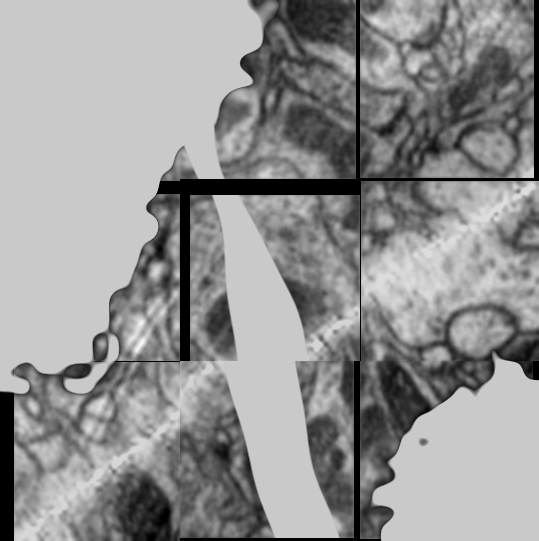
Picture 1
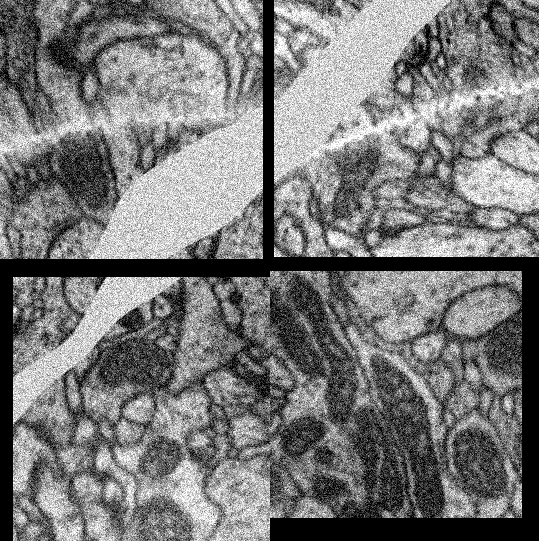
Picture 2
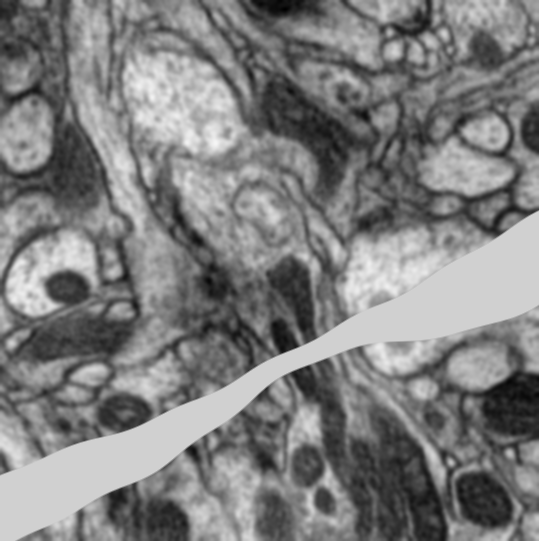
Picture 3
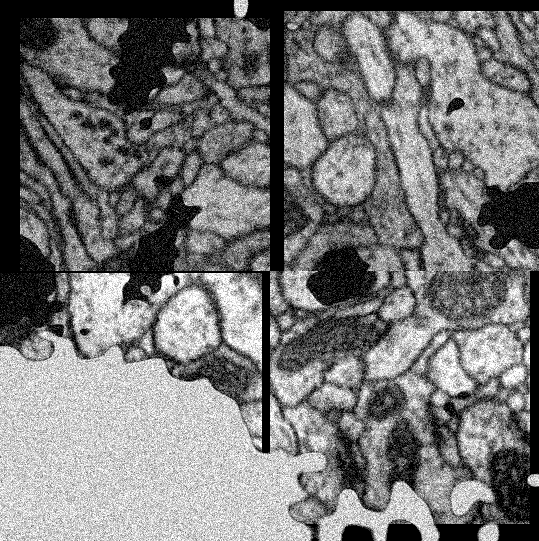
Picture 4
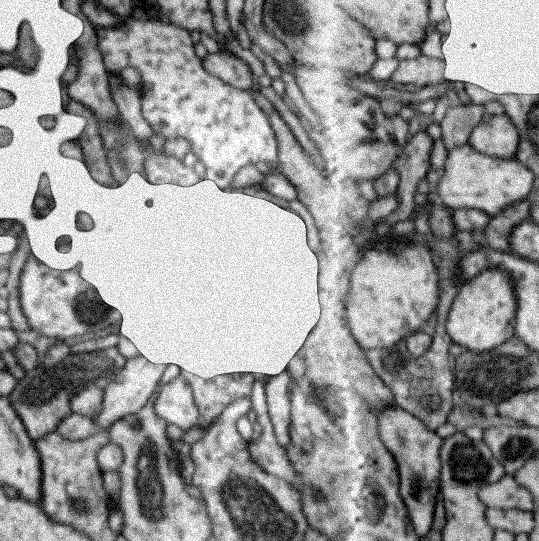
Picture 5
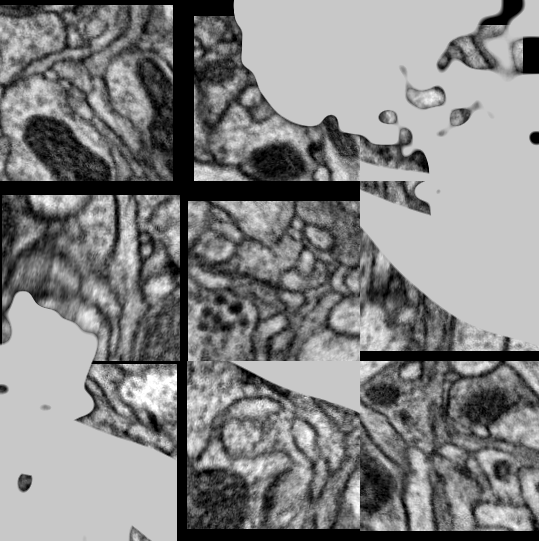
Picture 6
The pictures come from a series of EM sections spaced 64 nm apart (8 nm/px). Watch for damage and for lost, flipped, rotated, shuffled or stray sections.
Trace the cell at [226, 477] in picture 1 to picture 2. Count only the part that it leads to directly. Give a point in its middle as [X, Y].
[268, 506]

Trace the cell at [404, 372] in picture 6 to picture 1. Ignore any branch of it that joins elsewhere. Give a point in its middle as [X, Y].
[438, 360]

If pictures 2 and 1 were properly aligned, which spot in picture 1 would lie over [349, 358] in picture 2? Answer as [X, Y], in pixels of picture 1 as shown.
[366, 353]

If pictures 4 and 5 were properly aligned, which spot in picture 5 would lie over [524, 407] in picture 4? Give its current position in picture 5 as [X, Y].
[254, 437]

